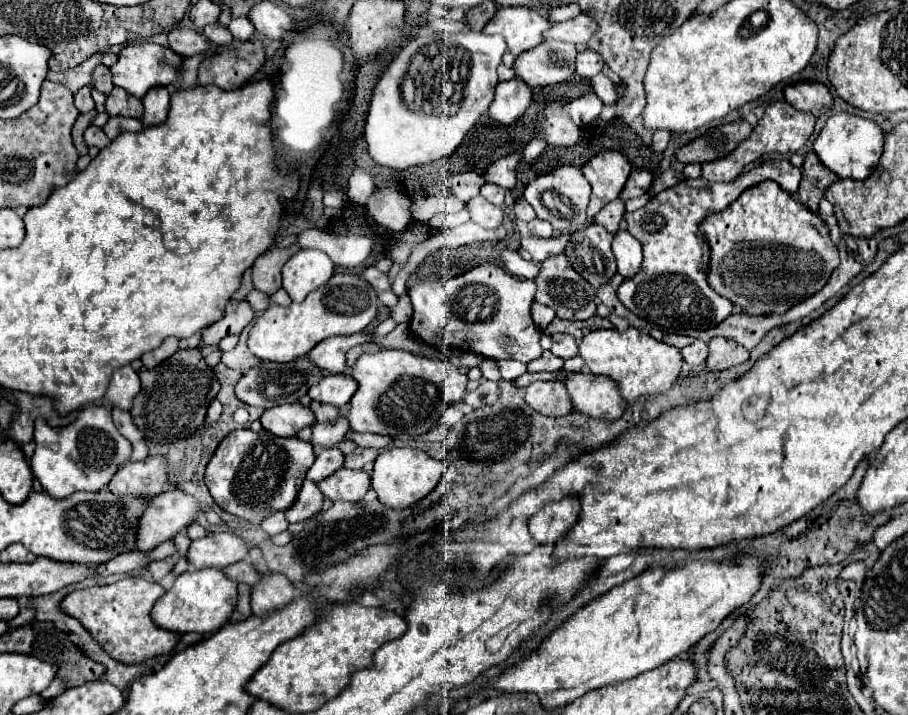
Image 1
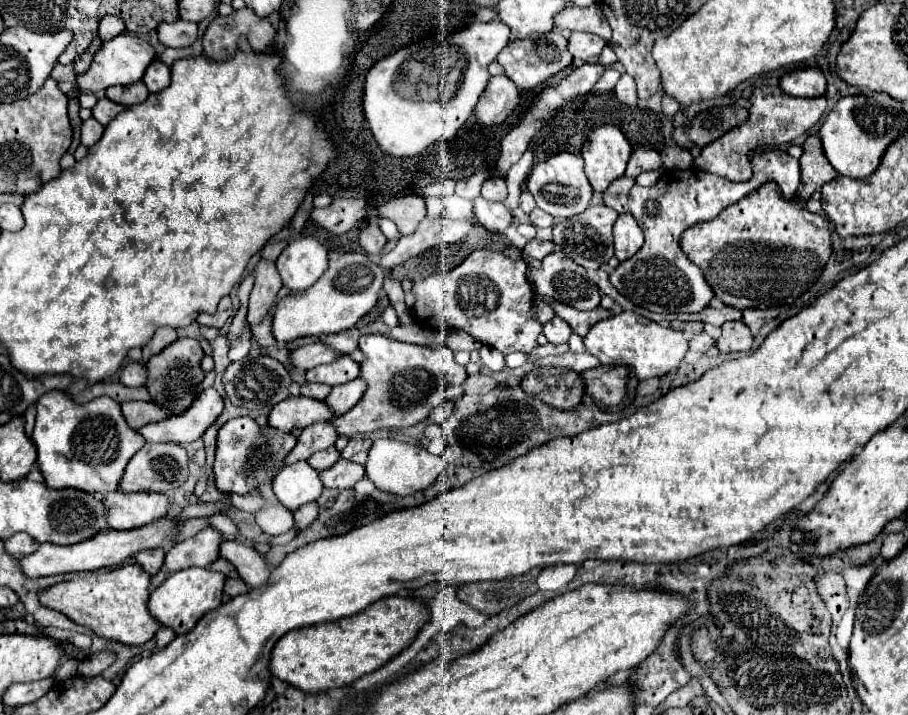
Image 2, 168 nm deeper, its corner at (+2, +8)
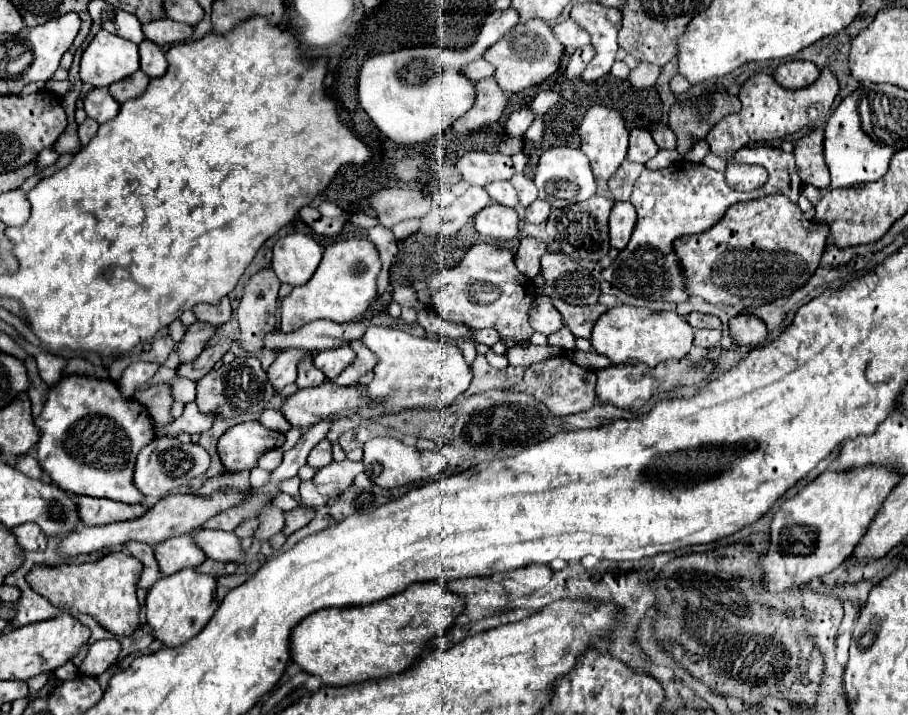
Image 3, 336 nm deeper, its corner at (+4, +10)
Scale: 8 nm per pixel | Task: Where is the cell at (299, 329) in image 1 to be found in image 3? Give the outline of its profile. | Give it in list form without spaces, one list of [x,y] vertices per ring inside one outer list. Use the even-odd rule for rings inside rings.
[[[344,239],[328,245],[312,279],[300,287],[294,287],[292,293],[282,299],[280,331],[290,333],[314,319],[330,319],[334,323],[354,321],[368,309],[378,293],[376,277],[380,267],[382,263],[378,251],[368,239]]]

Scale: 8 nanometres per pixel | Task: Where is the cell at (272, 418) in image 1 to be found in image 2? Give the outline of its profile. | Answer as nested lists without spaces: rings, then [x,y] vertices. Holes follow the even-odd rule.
[[[288,397],[274,405],[268,417],[268,425],[280,431],[306,429],[314,423],[324,423],[332,419],[332,409],[318,399],[312,397]]]

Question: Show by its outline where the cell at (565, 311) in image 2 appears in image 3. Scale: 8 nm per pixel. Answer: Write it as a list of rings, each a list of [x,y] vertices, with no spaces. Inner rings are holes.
[[[552,299],[554,307],[560,311],[562,319],[564,319],[564,325],[576,335],[576,337],[584,337],[584,339],[590,339],[590,333],[592,333],[592,327],[596,323],[596,319],[608,311],[608,307],[596,303],[596,305],[590,305],[590,307],[576,307],[576,305],[568,305],[568,303],[562,303],[560,299]]]

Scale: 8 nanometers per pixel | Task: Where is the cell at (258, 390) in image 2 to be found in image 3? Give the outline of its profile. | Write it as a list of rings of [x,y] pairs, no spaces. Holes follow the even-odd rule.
[[[242,355],[236,357],[234,363],[222,365],[220,369],[212,369],[196,383],[196,403],[200,411],[204,413],[216,413],[216,417],[236,417],[242,413],[256,413],[264,411],[270,399],[274,397],[274,387],[270,387],[266,379],[266,371],[262,369],[262,363],[254,355]]]

